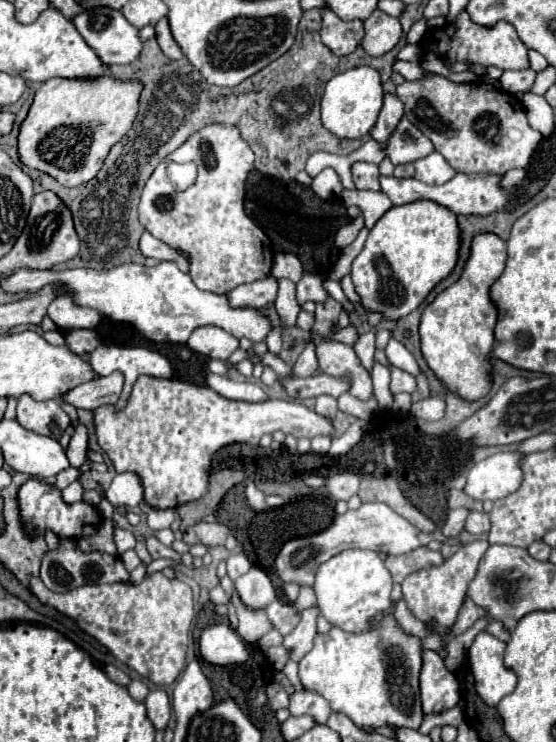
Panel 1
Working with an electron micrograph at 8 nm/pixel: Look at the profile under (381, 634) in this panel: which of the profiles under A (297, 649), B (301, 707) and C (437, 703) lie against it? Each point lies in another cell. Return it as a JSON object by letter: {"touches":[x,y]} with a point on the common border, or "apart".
{"A":{"touches":[309,649]},"B":{"touches":[320,695]},"C":{"touches":[419,683]}}

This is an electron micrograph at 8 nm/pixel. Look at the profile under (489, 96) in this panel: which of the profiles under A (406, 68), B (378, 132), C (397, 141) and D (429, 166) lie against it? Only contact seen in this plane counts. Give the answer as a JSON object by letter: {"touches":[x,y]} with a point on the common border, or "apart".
{"A":{"touches":[415,79]},"B":{"touches":[402,103]},"C":{"touches":[421,131]},"D":{"touches":[446,160]}}

